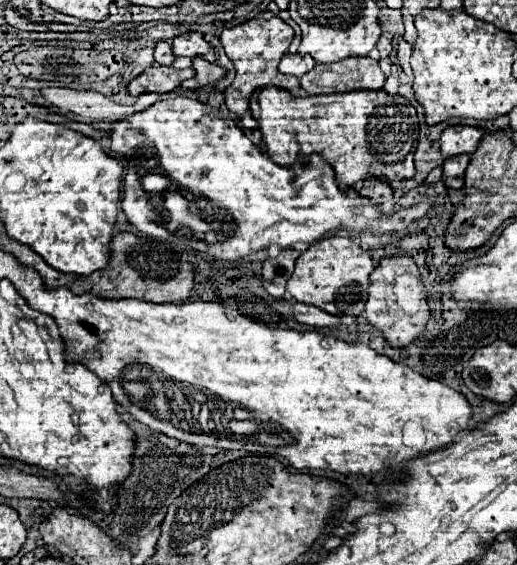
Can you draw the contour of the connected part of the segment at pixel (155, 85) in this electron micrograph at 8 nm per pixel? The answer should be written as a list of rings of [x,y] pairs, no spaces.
[[[151,65],[129,83],[129,93],[131,95],[141,95],[141,93],[147,93],[147,91],[169,93],[175,87],[181,85],[183,77],[185,77],[185,71],[179,71],[175,67]]]

